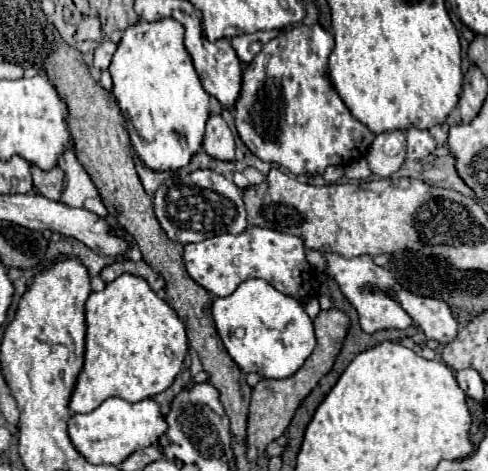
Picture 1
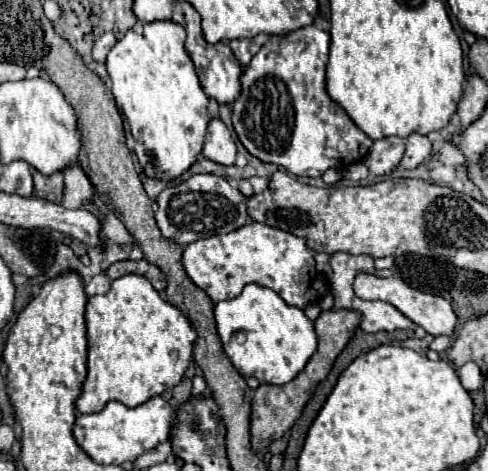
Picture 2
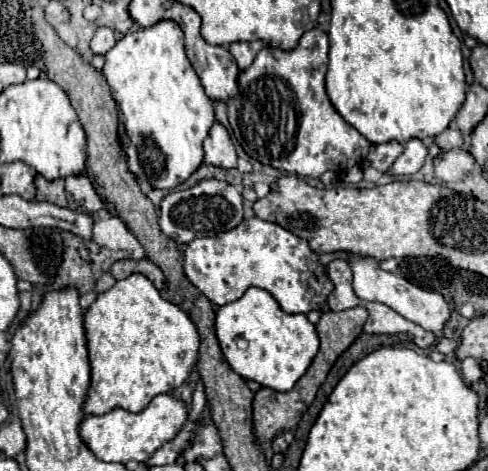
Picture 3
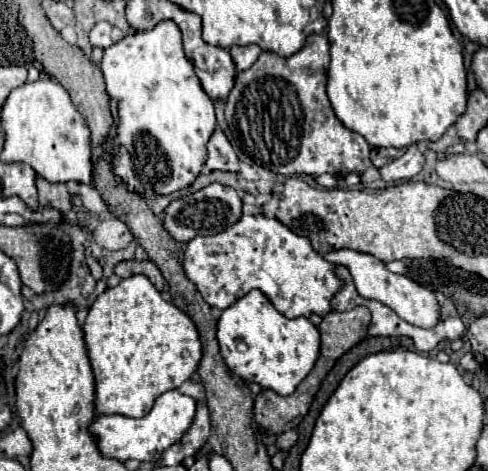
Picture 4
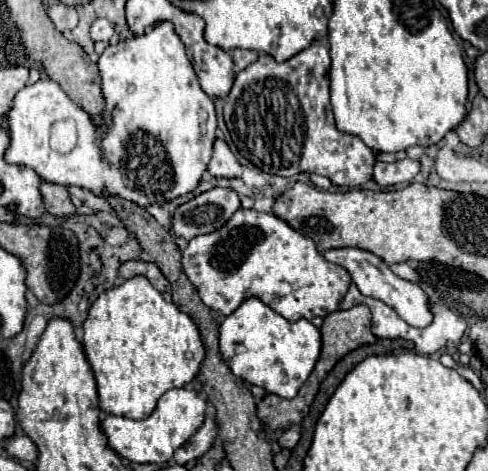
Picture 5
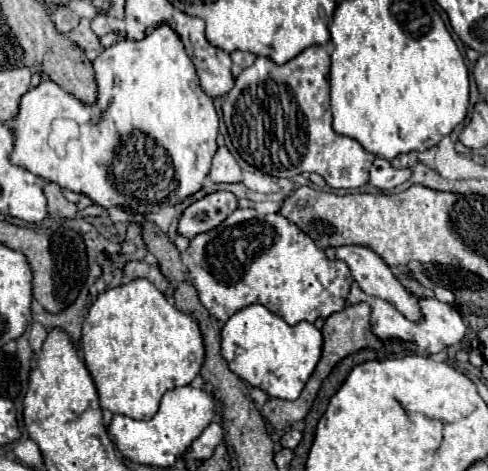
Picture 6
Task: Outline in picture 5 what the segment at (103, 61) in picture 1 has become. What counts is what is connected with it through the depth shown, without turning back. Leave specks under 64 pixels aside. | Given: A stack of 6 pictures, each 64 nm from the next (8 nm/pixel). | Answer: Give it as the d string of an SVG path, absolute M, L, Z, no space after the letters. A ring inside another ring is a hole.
M96 20L90 28L90 36L94 42L108 42L114 32L114 26L108 20Z

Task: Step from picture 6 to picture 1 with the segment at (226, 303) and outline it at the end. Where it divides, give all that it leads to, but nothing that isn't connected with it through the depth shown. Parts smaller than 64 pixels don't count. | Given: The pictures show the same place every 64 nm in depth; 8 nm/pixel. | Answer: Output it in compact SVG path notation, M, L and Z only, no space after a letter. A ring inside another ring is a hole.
M248 226L242 234L220 234L196 244L184 246L184 266L188 274L212 296L230 296L240 282L248 278L264 278L276 290L304 300L314 294L314 274L306 260L304 242L298 236L276 230Z

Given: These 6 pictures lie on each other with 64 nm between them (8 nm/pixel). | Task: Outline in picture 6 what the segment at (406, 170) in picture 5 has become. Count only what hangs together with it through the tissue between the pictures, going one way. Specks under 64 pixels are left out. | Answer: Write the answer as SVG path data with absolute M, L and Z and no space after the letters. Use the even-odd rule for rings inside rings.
M376 158L370 168L370 184L378 190L392 190L398 184L406 182L410 176L412 176L410 166L408 168L394 168L384 158Z

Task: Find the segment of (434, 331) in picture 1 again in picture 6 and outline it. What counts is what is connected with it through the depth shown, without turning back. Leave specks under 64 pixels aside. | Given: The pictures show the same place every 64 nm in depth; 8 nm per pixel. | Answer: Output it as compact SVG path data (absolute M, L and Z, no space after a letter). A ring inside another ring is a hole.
M366 246L328 248L328 250L326 250L326 256L328 256L330 260L344 260L344 262L348 264L348 268L350 268L354 280L358 282L358 286L360 286L364 292L368 292L370 296L376 296L376 298L382 298L382 300L390 302L394 308L398 308L398 312L400 312L402 316L406 316L406 318L412 320L412 322L420 322L420 320L424 318L422 312L420 312L418 296L416 296L412 290L408 290L406 286L402 286L402 282L392 274L390 266L388 266L376 252L372 252L370 248L366 248Z

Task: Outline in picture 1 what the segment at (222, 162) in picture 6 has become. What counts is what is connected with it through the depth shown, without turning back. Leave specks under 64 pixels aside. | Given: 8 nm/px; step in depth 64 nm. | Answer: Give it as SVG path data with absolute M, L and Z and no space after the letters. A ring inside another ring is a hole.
M210 114L202 146L212 158L234 160L234 136L220 114Z

